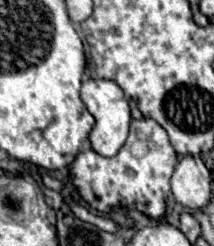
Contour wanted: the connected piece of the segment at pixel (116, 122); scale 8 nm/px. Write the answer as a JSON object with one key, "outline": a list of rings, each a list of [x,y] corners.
{"outline":[[[90,78],[82,84],[80,96],[88,112],[96,118],[96,126],[90,132],[92,148],[102,156],[116,156],[116,152],[120,152],[120,148],[124,146],[124,140],[128,138],[128,128],[130,128],[130,108],[122,88],[114,80]]]}

